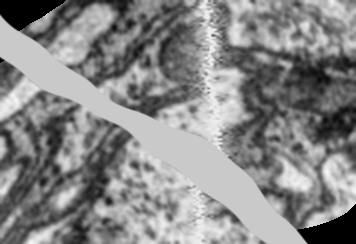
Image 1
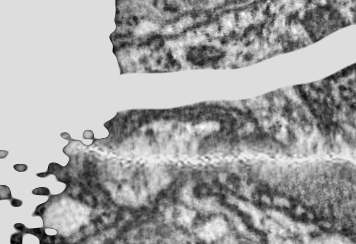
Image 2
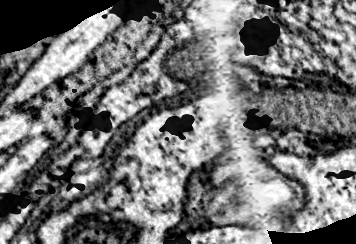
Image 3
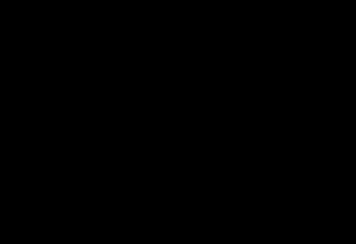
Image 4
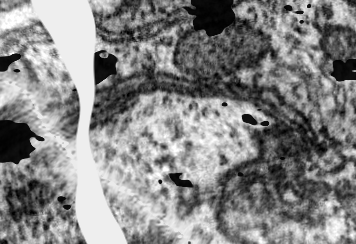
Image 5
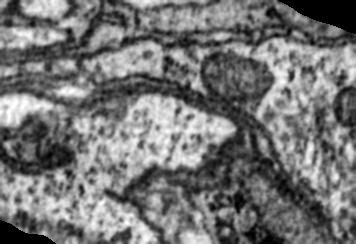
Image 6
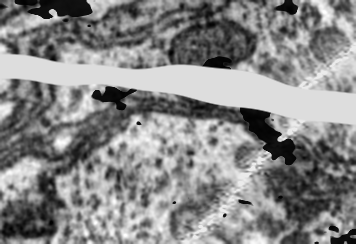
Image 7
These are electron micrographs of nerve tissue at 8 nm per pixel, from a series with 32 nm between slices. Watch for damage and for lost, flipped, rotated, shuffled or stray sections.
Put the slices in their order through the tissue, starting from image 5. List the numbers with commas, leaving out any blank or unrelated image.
5, 7, 1, 6, 3, 2

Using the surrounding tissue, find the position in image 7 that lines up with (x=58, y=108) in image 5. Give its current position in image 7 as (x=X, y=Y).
(x=66, y=126)

